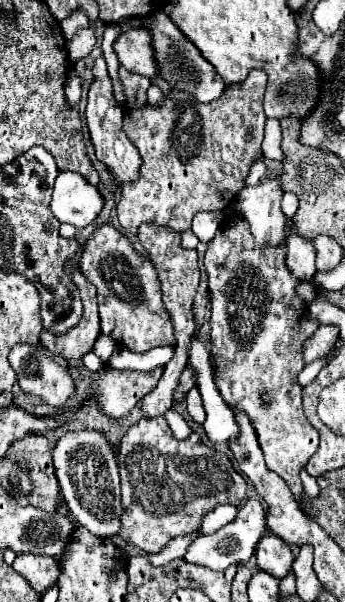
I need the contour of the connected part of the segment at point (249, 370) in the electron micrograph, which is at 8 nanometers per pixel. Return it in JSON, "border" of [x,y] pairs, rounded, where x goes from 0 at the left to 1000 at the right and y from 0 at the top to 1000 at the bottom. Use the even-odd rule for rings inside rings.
{"border":[[[678,357],[643,370],[643,377],[632,380],[632,390],[603,404],[603,414],[591,424],[591,444],[603,453],[609,507],[614,507],[614,530],[609,530],[614,583],[609,586],[626,600],[620,623],[626,623],[626,640],[638,646],[638,656],[672,679],[690,676],[690,683],[725,693],[725,703],[748,719],[748,733],[765,749],[771,772],[835,802],[852,829],[864,832],[875,819],[870,779],[884,776],[893,762],[916,752],[922,733],[928,733],[922,716],[899,706],[899,699],[881,688],[875,643],[861,631],[864,621],[881,610],[875,573],[916,550],[922,537],[899,527],[893,510],[875,503],[875,497],[858,493],[852,477],[864,463],[835,450],[823,427],[829,427],[823,407],[806,414],[742,407],[713,364],[696,357]],[[768,648],[783,653],[786,664],[762,671],[754,666],[754,656]]]}

